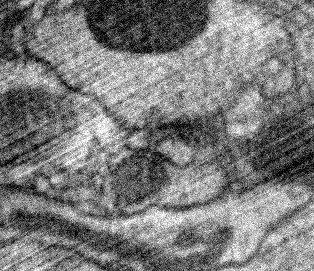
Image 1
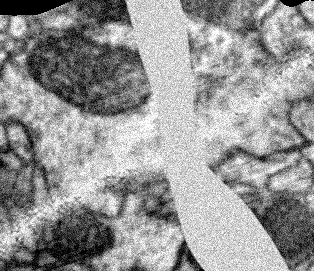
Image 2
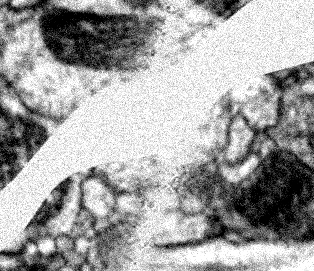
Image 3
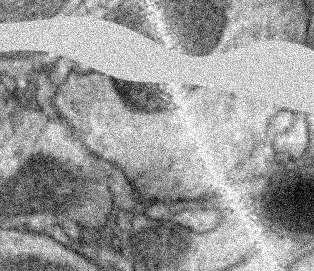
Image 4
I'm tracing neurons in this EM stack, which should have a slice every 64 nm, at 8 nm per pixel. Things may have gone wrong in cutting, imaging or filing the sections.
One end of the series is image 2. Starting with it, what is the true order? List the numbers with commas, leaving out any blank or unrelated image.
2, 4, 1, 3

